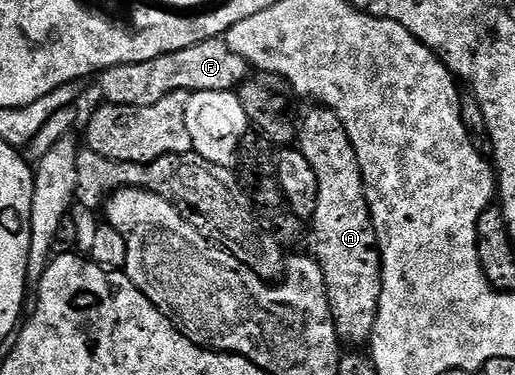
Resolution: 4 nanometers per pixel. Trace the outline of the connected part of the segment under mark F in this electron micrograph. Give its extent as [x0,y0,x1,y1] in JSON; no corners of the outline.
[97,39,248,107]

